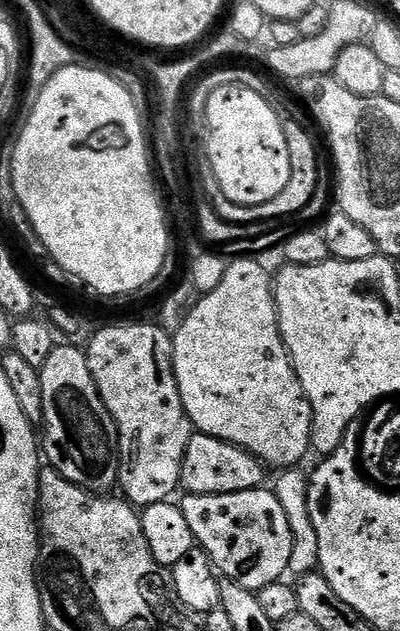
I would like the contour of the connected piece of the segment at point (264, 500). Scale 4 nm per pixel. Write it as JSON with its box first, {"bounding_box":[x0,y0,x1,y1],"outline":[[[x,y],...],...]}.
{"bounding_box":[181,486,294,594],"outline":[[[264,486],[253,490],[241,490],[233,494],[217,494],[216,496],[184,495],[181,507],[185,514],[185,522],[189,522],[189,530],[193,530],[196,545],[206,552],[212,565],[220,573],[223,572],[232,584],[239,584],[245,590],[258,594],[263,587],[282,581],[288,575],[289,558],[293,551],[294,536],[290,532],[289,520],[285,510],[278,501],[274,491]]]}

